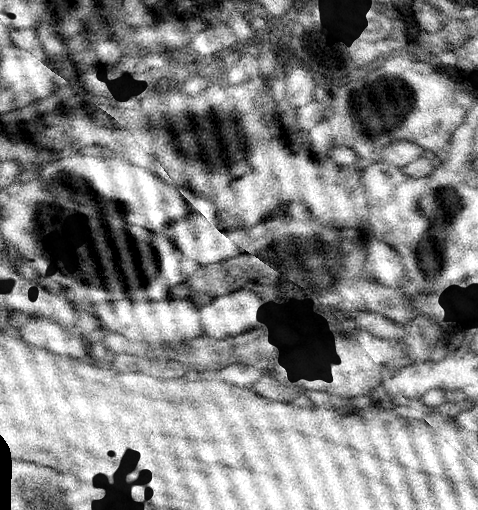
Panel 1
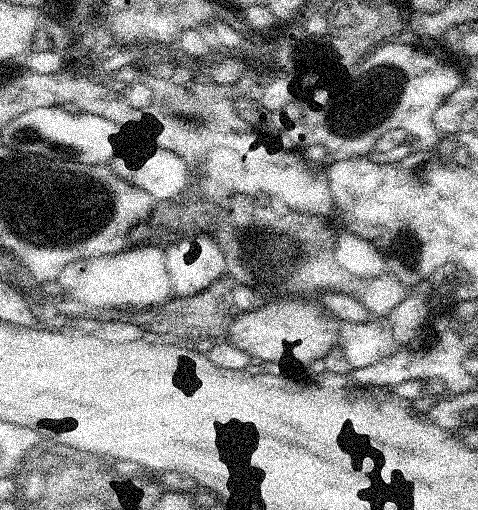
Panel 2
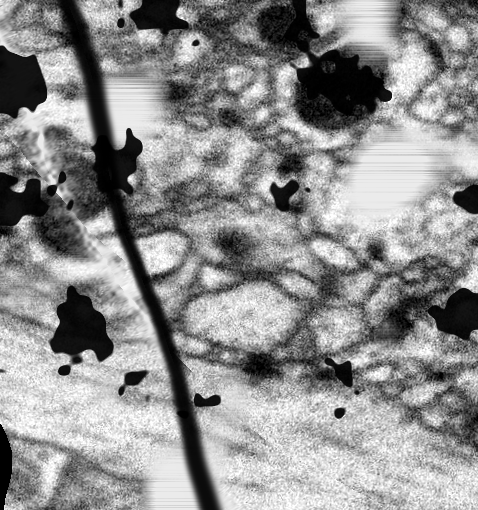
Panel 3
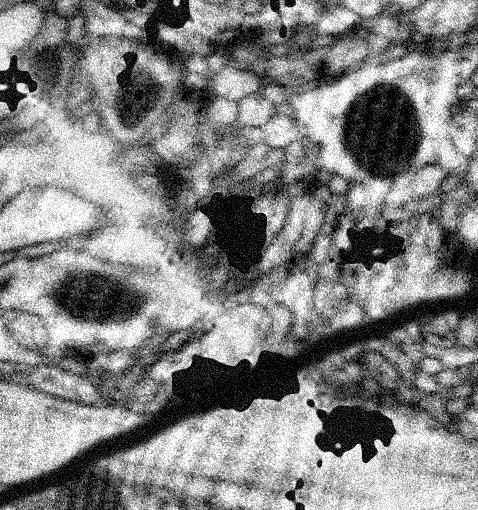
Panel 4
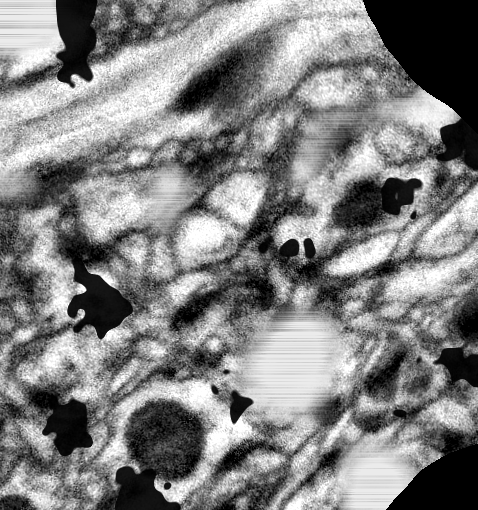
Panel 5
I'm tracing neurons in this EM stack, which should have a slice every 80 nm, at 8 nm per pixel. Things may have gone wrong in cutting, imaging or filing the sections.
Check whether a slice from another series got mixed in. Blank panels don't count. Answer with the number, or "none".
none

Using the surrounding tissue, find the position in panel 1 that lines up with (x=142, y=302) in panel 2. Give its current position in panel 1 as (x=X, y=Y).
(x=179, y=343)

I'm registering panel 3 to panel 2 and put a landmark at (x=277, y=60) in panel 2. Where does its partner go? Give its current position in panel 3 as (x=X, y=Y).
(x=239, y=29)

